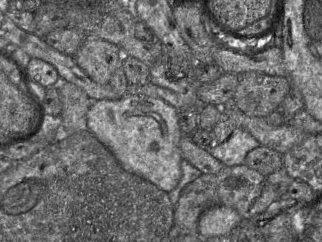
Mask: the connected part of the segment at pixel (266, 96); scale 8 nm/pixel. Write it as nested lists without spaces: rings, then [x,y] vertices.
[[[244,72],[239,74],[233,102],[247,115],[267,117],[283,102],[291,87],[291,81],[286,76]]]

